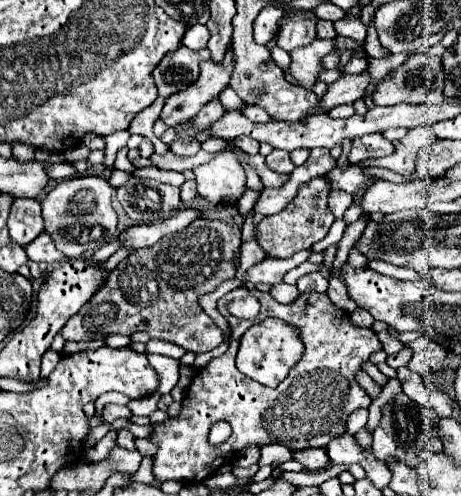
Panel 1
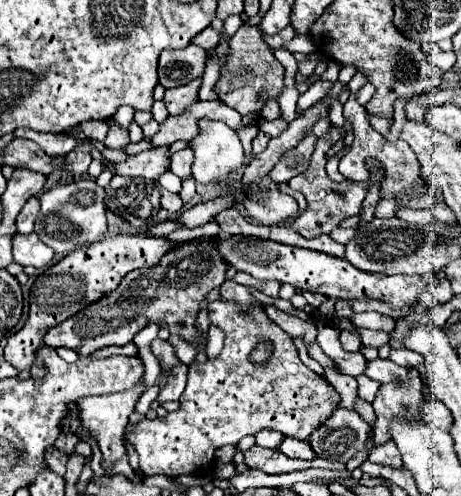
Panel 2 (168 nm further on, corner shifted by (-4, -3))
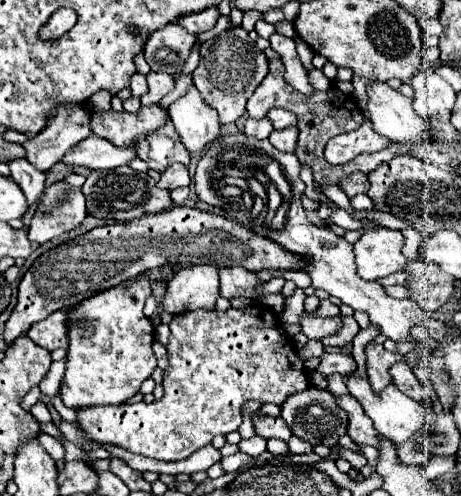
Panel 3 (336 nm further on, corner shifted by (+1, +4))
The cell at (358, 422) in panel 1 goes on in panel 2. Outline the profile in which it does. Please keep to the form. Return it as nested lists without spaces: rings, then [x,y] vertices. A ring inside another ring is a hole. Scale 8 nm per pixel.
[[[324,369],[324,375],[330,383],[334,383],[334,389],[338,391],[340,395],[340,407],[354,407],[354,395],[356,395],[356,379],[354,377],[348,377],[348,375],[340,375],[336,373],[334,369],[328,371]]]

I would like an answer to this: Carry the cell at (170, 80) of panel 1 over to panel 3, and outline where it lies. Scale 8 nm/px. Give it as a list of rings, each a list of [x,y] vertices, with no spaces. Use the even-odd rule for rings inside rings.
[[[167,24],[161,30],[155,30],[149,36],[149,42],[145,44],[145,60],[151,66],[153,72],[167,72],[167,74],[177,74],[185,66],[185,60],[191,54],[193,44],[197,38],[179,24]]]

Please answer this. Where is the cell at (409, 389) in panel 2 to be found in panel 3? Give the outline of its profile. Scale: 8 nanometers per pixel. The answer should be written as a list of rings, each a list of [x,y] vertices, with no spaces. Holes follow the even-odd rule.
[[[367,344],[365,354],[367,354],[369,384],[371,384],[373,392],[381,392],[383,388],[387,388],[391,384],[389,368],[393,364],[405,360],[405,356],[401,356],[399,352],[389,352],[389,350],[385,350],[383,346],[377,346],[377,344]]]

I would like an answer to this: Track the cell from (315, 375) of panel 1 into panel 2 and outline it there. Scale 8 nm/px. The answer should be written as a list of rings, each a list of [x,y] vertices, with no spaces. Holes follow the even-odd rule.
[[[214,301],[208,305],[208,319],[212,325],[224,331],[224,349],[218,357],[206,359],[204,363],[192,361],[188,365],[188,385],[180,397],[180,407],[168,413],[164,419],[142,419],[138,423],[128,423],[124,431],[124,441],[130,443],[140,455],[140,469],[144,475],[166,475],[178,477],[182,473],[204,473],[212,467],[214,451],[226,443],[238,445],[244,435],[254,435],[260,429],[276,429],[282,435],[298,435],[298,439],[306,439],[334,407],[338,407],[338,393],[334,387],[322,377],[310,371],[300,359],[298,351],[292,343],[292,337],[282,331],[274,321],[270,321],[264,313],[264,307],[252,307],[250,311],[242,311],[232,301]],[[260,343],[272,343],[272,355],[264,365],[254,365],[250,353]]]

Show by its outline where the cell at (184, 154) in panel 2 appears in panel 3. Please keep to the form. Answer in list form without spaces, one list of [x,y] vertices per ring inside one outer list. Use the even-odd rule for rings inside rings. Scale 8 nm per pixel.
[[[171,164],[163,174],[161,180],[157,182],[161,188],[173,190],[179,186],[189,186],[189,168],[185,164]]]

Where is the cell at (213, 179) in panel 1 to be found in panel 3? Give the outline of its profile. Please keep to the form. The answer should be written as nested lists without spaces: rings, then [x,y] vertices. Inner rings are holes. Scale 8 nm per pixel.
[[[195,86],[169,106],[169,116],[191,156],[201,154],[213,140],[223,136],[217,110],[201,100]]]

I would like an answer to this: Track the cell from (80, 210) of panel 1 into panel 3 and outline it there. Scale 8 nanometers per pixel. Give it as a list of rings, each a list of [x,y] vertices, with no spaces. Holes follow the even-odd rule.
[[[55,182],[45,188],[29,226],[29,240],[45,244],[81,226],[87,216],[87,200],[81,188]]]

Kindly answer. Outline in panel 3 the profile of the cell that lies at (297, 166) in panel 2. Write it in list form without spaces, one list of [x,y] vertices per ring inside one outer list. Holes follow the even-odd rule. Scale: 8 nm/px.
[[[293,126],[289,130],[273,130],[269,136],[269,142],[281,152],[295,152],[299,140],[299,128]]]

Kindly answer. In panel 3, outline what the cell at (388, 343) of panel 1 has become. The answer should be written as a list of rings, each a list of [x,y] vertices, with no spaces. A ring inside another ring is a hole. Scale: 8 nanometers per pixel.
[[[341,316],[341,320],[343,320],[341,330],[339,330],[337,334],[327,336],[321,340],[325,346],[341,348],[341,346],[345,346],[347,342],[351,342],[351,340],[357,336],[357,332],[361,330],[359,324],[357,324],[357,320],[355,320],[353,316]]]

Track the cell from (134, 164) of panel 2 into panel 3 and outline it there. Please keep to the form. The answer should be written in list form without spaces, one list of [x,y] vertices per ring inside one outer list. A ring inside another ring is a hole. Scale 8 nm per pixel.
[[[87,136],[81,144],[75,144],[65,156],[65,164],[71,166],[89,166],[93,170],[109,170],[117,166],[129,164],[137,158],[137,150],[133,148],[117,148],[109,144],[109,140],[101,140],[99,136]]]

